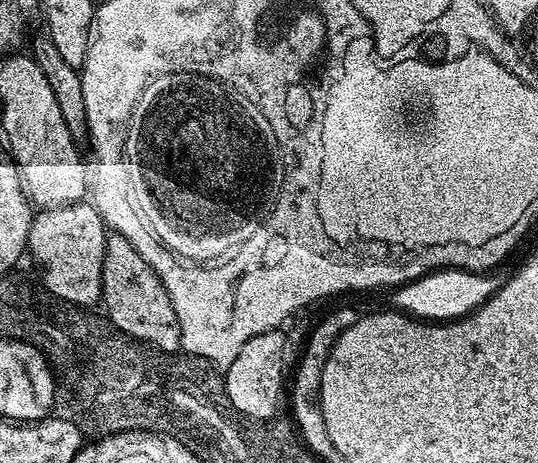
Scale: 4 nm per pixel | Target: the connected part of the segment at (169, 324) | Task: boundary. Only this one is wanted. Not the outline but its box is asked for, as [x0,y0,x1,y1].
[101,233,180,347]

